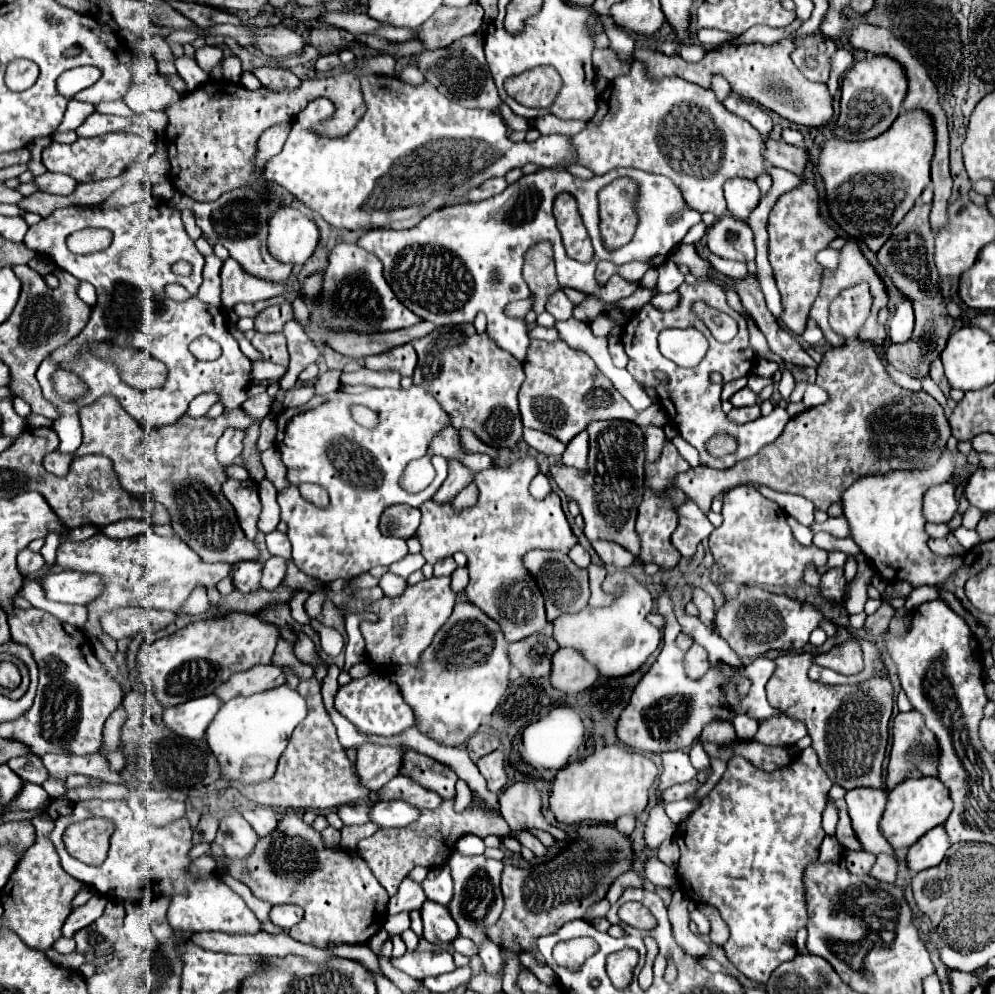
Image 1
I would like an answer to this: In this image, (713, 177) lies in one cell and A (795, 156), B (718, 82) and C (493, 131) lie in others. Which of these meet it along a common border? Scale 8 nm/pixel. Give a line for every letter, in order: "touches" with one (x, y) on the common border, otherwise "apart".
A: touches (762, 152)
B: touches (715, 95)
C: touches (576, 149)

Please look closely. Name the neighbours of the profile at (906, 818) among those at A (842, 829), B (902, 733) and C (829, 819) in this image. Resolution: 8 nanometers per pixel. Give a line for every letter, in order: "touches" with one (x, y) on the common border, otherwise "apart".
A: apart
B: touches (909, 778)
C: apart

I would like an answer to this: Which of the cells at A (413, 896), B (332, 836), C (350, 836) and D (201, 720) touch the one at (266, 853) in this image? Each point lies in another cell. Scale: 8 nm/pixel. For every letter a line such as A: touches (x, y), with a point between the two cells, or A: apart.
A: touches (387, 905)
B: touches (325, 842)
C: touches (348, 849)
D: apart

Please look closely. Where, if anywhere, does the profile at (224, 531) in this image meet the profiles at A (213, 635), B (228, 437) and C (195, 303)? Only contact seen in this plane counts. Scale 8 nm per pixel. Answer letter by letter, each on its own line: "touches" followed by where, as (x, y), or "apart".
A: apart
B: touches (217, 442)
C: touches (123, 409)

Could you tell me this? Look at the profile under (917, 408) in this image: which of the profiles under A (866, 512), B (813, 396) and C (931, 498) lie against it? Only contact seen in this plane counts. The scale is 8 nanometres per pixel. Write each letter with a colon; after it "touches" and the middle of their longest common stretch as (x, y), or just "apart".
A: touches (891, 470)
B: touches (823, 402)
C: apart

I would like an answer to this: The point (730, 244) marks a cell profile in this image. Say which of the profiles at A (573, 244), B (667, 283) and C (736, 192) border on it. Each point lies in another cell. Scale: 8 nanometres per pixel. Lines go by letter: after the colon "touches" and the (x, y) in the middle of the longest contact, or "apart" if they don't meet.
A: apart
B: apart
C: touches (736, 217)

